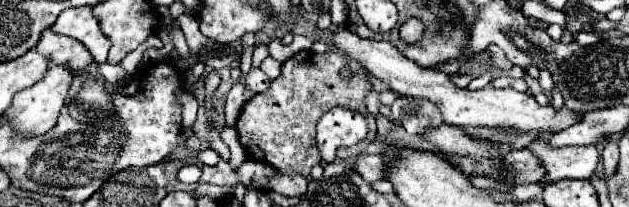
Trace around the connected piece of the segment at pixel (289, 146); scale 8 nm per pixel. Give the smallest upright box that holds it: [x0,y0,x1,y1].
[237,51,377,177]

